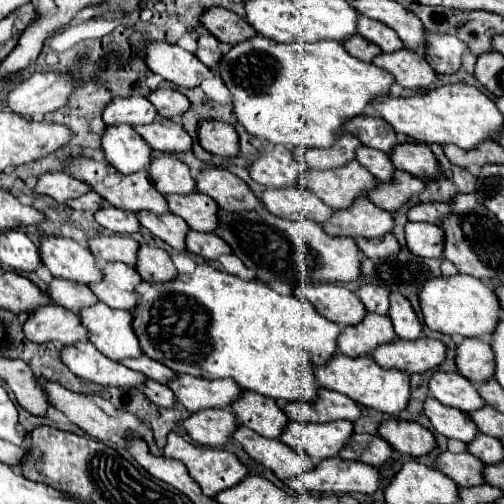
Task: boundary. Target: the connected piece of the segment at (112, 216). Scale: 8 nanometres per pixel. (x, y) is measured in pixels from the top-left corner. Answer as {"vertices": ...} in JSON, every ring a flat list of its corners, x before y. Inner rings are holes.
{"vertices":[[104,204,100,210,96,210,94,218,100,226,104,226,112,232,118,232,118,234,132,234,132,232,138,232,138,228,140,228,140,222,134,212,118,210,108,204]]}

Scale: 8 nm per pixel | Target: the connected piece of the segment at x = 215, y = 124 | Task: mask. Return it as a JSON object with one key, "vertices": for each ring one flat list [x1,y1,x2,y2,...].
{"vertices":[[200,120,196,132,198,132,198,142,206,152,228,158,238,154,238,134,234,126,230,126,228,122]]}

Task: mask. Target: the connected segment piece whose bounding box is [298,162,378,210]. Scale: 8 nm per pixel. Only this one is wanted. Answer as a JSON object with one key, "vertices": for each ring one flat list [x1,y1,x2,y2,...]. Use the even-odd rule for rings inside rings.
{"vertices":[[348,162,348,166,338,166,336,170,306,168,298,182,302,188,316,194,324,204,340,210,348,208,358,196,374,188,378,180,358,162]]}

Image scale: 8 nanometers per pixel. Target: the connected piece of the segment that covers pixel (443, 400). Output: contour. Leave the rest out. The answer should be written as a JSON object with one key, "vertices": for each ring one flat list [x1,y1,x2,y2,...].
{"vertices":[[436,370,428,382,428,388,430,396,434,396,444,406,452,406,464,412,472,412,484,406,484,400,480,398,472,382,456,372]]}

